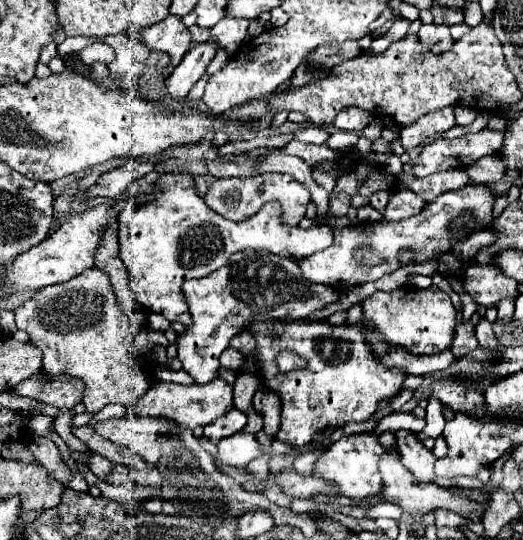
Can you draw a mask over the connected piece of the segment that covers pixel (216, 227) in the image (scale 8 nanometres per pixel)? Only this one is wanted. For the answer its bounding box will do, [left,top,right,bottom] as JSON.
[118,172,332,326]

